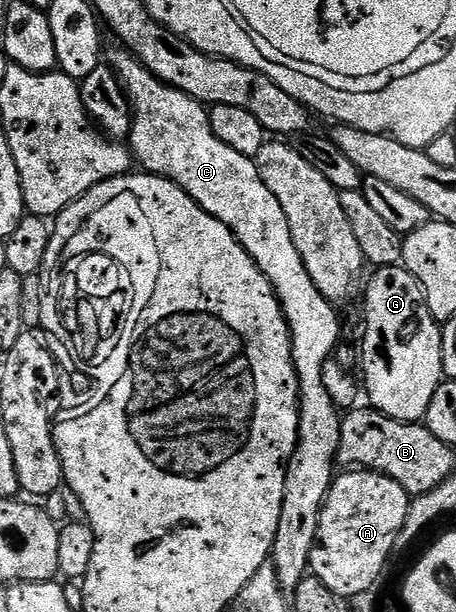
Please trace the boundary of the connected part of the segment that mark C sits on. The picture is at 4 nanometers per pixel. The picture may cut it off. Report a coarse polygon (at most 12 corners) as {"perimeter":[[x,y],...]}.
{"perimeter":[[126,48],[129,149],[221,220],[273,284],[299,380],[270,565],[311,569],[340,448],[321,384],[341,317],[254,161]]}

